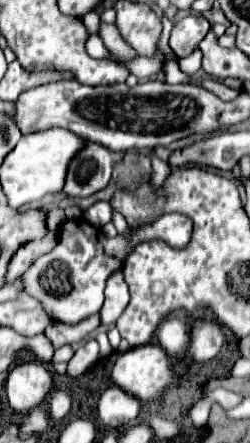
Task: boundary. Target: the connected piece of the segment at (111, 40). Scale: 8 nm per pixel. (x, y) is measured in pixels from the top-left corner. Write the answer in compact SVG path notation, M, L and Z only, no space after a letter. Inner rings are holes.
M100 24L100 38L104 40L106 48L114 56L118 56L120 60L130 60L130 58L136 56L136 52L120 38L120 34L118 34L118 30L116 30L114 24Z

